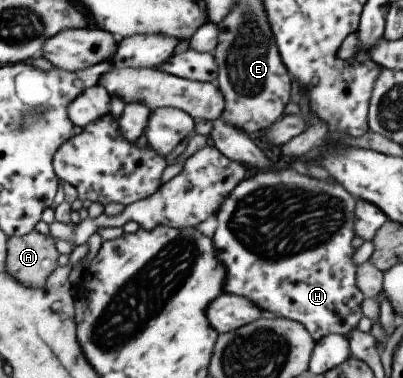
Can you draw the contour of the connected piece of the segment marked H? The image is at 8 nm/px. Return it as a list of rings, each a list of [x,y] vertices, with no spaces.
[[[272,169],[268,172],[258,172],[250,178],[242,180],[232,193],[224,198],[219,207],[216,220],[218,228],[214,232],[214,242],[216,248],[216,258],[220,264],[224,264],[226,275],[224,278],[224,293],[248,298],[254,306],[258,306],[262,311],[269,311],[275,314],[276,318],[286,318],[290,321],[298,322],[304,326],[314,342],[322,340],[328,334],[340,334],[347,336],[352,330],[357,329],[357,325],[363,317],[362,302],[365,299],[363,293],[356,283],[356,272],[358,265],[352,262],[352,256],[356,250],[352,246],[352,240],[356,236],[355,225],[357,224],[356,209],[358,202],[340,184],[331,180],[312,180],[312,177],[300,176],[298,172],[292,170]]]

